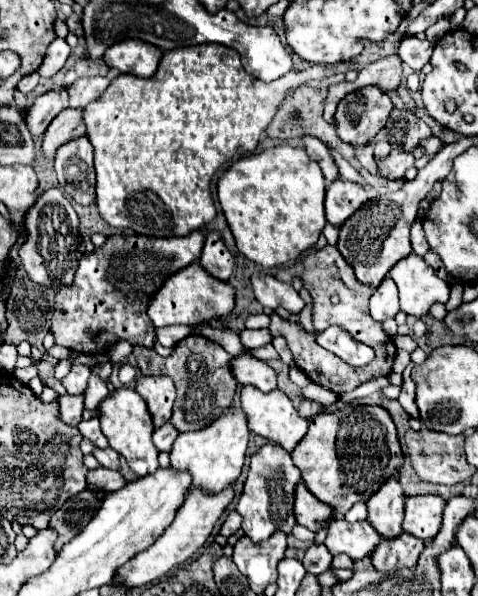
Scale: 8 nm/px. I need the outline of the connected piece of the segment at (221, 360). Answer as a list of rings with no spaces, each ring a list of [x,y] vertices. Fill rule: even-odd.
[[[190,334],[184,340],[180,340],[174,346],[174,352],[166,358],[158,356],[154,350],[144,346],[134,346],[132,356],[136,358],[142,374],[168,374],[174,380],[178,396],[174,402],[174,414],[170,422],[178,432],[206,428],[214,422],[214,418],[218,418],[222,412],[226,412],[232,406],[236,394],[236,378],[228,368],[232,356],[220,344],[198,334]],[[182,408],[184,412],[178,412]]]

